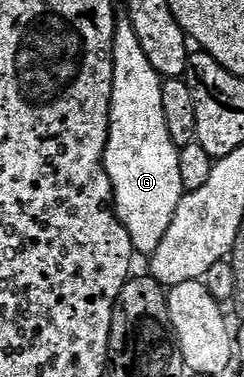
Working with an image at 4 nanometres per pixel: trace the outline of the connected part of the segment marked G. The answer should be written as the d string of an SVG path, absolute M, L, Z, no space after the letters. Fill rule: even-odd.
M122 19L115 24L113 54L114 90L110 100L110 134L106 139L102 163L110 180L112 205L119 221L128 231L135 250L139 254L149 255L160 245L160 239L164 239L176 215L176 207L180 207L184 196L178 158L180 149L172 143L172 135L168 135L168 123L164 119L163 78L158 76L152 63L148 63L148 55L144 55L144 47L140 47L140 39L136 39L136 31L130 26L129 20Z

